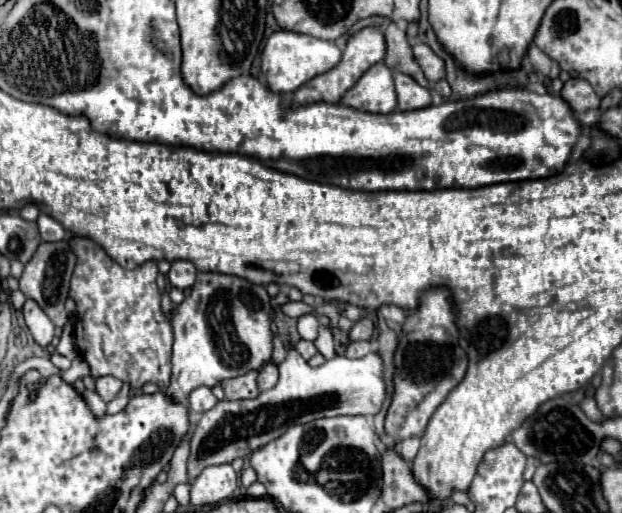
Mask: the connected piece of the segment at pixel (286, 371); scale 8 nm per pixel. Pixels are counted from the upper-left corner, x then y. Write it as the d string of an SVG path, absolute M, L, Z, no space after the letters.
M289 350L287 358L279 364L279 382L271 390L265 390L251 400L221 400L215 408L201 416L189 440L191 454L187 460L187 474L191 480L195 480L207 466L245 458L249 452L255 452L263 444L279 438L287 424L307 424L339 414L373 416L381 410L383 400L383 362L377 352L371 352L361 360L335 356L325 360L325 364L311 368L301 354Z

